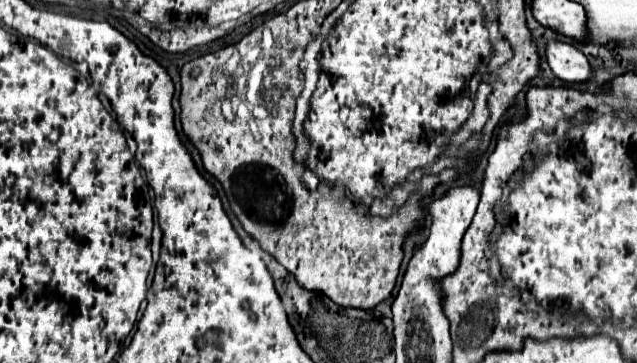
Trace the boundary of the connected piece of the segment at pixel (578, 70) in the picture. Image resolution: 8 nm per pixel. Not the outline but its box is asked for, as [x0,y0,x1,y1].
[546,41,590,83]

